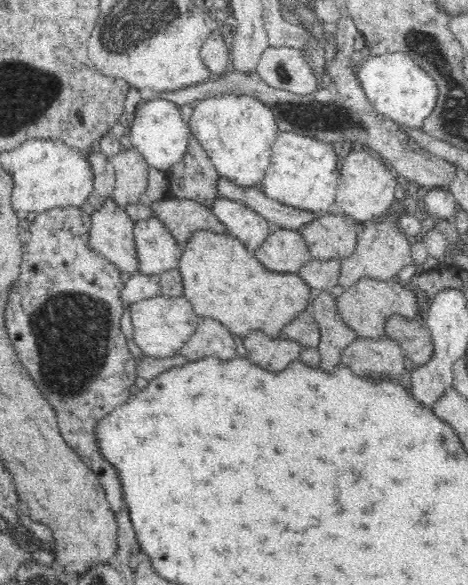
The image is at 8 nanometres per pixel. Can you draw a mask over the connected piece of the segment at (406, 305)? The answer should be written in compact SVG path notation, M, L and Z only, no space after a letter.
M361 278L335 299L337 310L343 322L356 333L357 337L377 339L385 336L385 325L396 315L416 319L419 312L417 295L398 284L398 280L386 281Z

